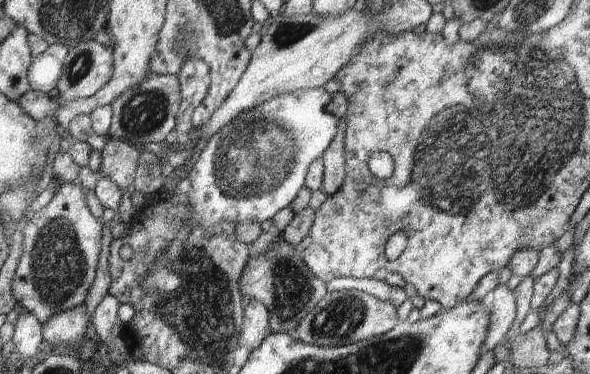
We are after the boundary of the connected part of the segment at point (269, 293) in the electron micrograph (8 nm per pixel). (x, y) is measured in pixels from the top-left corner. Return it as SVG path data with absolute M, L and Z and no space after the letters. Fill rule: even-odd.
M283 236L263 254L252 256L251 261L242 270L239 292L249 301L261 303L269 313L269 328L272 333L277 331L293 331L301 323L301 319L325 297L328 290L326 284L318 279L305 266L297 254L296 247L286 243Z

